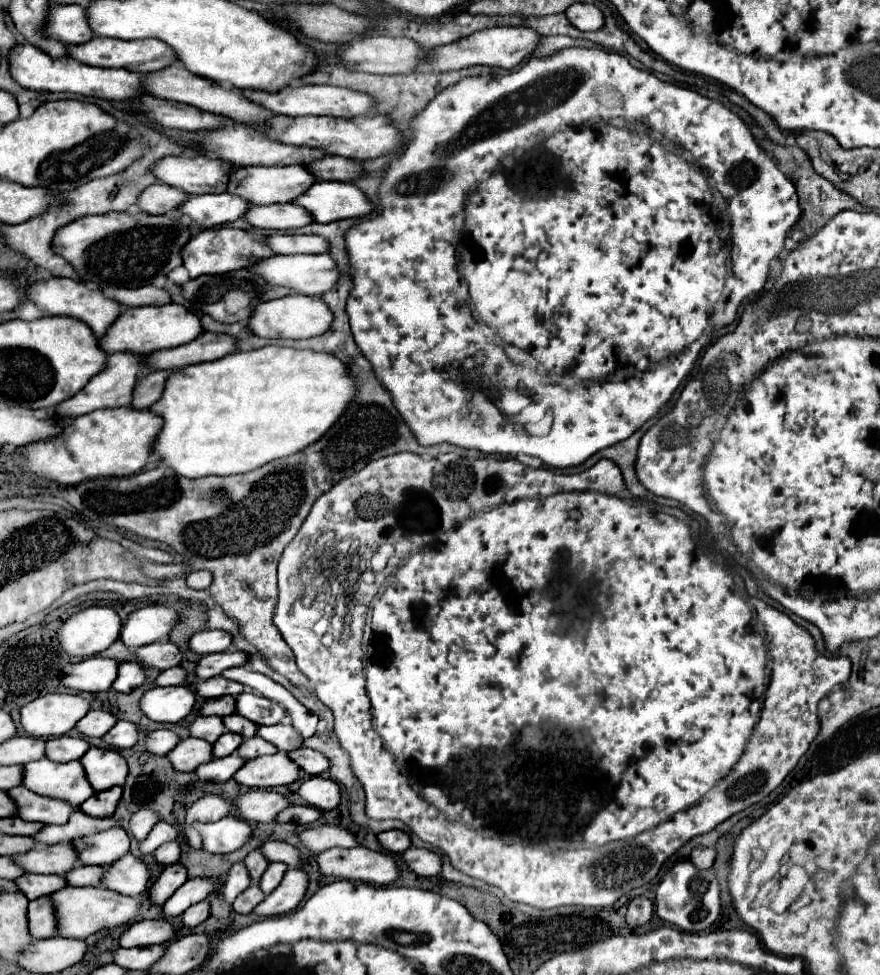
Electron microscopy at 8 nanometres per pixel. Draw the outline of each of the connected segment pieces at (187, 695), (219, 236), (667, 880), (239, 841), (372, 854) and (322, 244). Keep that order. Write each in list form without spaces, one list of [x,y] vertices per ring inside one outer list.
[[[189,686],[151,688],[141,698],[141,710],[153,722],[181,722],[195,706],[195,692]]]
[[[221,226],[221,228],[201,230],[197,236],[189,240],[181,256],[183,256],[183,266],[189,270],[189,276],[197,278],[203,274],[227,274],[227,272],[235,272],[241,268],[251,268],[257,262],[269,256],[275,256],[275,252],[269,248],[267,238],[257,240],[247,230],[233,228],[233,226]]]
[[[689,860],[677,862],[661,880],[655,896],[655,912],[661,920],[687,930],[687,932],[703,932],[707,930],[721,912],[719,898],[719,882],[713,870],[697,870]]]
[[[225,816],[219,822],[197,824],[203,836],[203,848],[211,854],[229,854],[247,844],[253,836],[251,826],[239,816]]]
[[[365,846],[349,850],[329,848],[319,854],[317,864],[325,876],[345,878],[353,882],[371,882],[377,886],[385,886],[399,878],[399,866],[393,856],[369,850]]]
[[[273,234],[269,238],[271,248],[277,254],[325,254],[329,242],[323,236],[297,236],[297,234]]]

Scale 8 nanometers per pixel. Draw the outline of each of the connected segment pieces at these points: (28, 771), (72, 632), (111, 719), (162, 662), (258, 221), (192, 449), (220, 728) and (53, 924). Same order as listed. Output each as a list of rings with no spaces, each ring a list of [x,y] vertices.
[[[41,758],[37,762],[29,762],[25,764],[23,786],[41,796],[67,800],[73,806],[83,804],[95,794],[79,760],[53,762],[49,758]]]
[[[91,606],[73,614],[57,632],[61,648],[79,658],[107,650],[121,632],[121,618],[109,606]]]
[[[91,710],[81,722],[77,722],[77,730],[83,736],[105,736],[117,724],[117,716],[103,710]]]
[[[155,642],[155,644],[147,644],[135,650],[139,656],[139,662],[143,666],[153,666],[159,670],[167,670],[173,666],[181,664],[181,652],[173,642]]]
[[[297,204],[253,206],[249,208],[245,218],[251,226],[269,230],[291,230],[313,222],[313,216],[305,208],[299,208]]]
[[[265,346],[265,348],[259,348],[259,350],[251,350],[251,352],[235,352],[235,354],[223,356],[221,360],[213,360],[213,362],[205,362],[205,364],[195,364],[195,366],[185,366],[185,368],[173,372],[173,376],[169,376],[169,384],[165,384],[165,392],[163,392],[161,400],[157,404],[153,404],[153,408],[151,408],[153,414],[161,414],[165,418],[163,430],[159,432],[157,442],[155,442],[155,452],[163,460],[171,462],[173,470],[177,474],[185,476],[185,478],[201,478],[201,476],[213,476],[213,474],[215,476],[245,474],[245,472],[261,468],[263,464],[267,464],[271,460],[291,456],[293,452],[297,454],[303,448],[315,444],[337,422],[337,418],[341,418],[345,414],[349,402],[353,402],[355,396],[357,396],[355,376],[333,354],[315,352],[315,350],[295,350],[295,348],[283,348],[283,346]]]
[[[199,716],[191,724],[191,736],[203,738],[203,740],[207,740],[211,744],[225,732],[227,732],[227,728],[223,724],[223,718],[219,718],[219,716]]]
[[[41,896],[29,902],[29,932],[33,938],[53,938],[57,936],[57,916],[55,906],[49,896]]]

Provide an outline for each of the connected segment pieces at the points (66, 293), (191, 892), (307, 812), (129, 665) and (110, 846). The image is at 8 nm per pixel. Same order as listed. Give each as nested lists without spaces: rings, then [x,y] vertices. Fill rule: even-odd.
[[[49,278],[49,280],[39,280],[35,284],[31,284],[27,288],[27,296],[31,298],[33,304],[41,306],[43,310],[47,310],[49,314],[59,314],[59,316],[71,316],[71,318],[79,318],[83,322],[87,322],[91,326],[91,330],[95,332],[97,338],[103,338],[105,332],[109,330],[109,326],[117,320],[117,316],[125,310],[117,300],[107,298],[103,292],[99,290],[91,290],[87,288],[83,282],[75,282],[69,278]]]
[[[209,876],[203,878],[189,878],[181,888],[175,890],[175,894],[163,904],[163,912],[169,916],[181,914],[185,908],[189,908],[195,902],[207,900],[209,894],[213,892],[215,884]]]
[[[289,806],[285,812],[281,812],[281,816],[277,816],[279,822],[293,822],[301,826],[307,826],[319,818],[321,818],[321,810],[313,806]]]
[[[123,662],[123,664],[119,664],[119,676],[113,682],[113,690],[131,692],[137,686],[145,684],[145,680],[147,680],[145,668],[139,662]]]
[[[115,826],[111,830],[99,832],[97,836],[87,836],[81,840],[75,840],[73,846],[77,848],[83,864],[113,864],[115,860],[123,858],[129,852],[129,836],[123,828]],[[89,858],[95,858],[89,862]]]

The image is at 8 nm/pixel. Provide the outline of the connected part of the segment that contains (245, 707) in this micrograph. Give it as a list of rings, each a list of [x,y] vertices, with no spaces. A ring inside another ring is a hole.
[[[243,692],[241,696],[235,698],[237,700],[237,712],[245,718],[249,718],[251,722],[255,720],[263,720],[263,722],[257,722],[257,724],[279,724],[287,712],[273,700],[267,700],[263,696],[257,696],[257,694],[251,694],[251,692]]]

